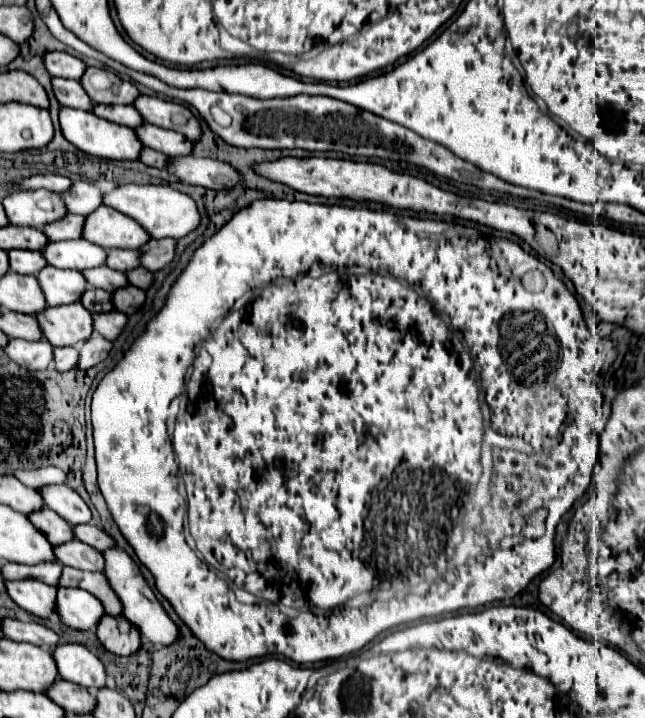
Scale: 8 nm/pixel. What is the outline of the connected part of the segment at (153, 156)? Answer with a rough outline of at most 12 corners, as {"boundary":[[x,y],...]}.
{"boundary":[[142,148],[140,158],[146,166],[166,168],[168,156]]}

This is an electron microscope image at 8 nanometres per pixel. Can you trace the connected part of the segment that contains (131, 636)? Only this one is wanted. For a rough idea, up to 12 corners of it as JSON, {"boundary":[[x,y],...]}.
{"boundary":[[102,616],[96,634],[118,656],[140,648],[138,630],[122,616]]}

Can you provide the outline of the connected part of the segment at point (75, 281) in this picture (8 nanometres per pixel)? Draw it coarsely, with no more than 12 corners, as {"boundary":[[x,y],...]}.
{"boundary":[[44,266],[36,274],[48,306],[78,302],[86,280],[78,270]]}

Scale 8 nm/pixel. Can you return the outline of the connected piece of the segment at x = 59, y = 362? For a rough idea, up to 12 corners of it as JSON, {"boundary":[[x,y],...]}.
{"boundary":[[56,348],[54,364],[60,372],[76,368],[76,348]]}

